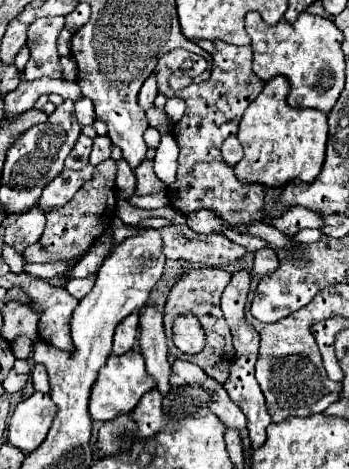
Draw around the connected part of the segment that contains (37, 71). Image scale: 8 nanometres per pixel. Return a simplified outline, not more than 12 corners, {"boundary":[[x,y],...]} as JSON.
{"boundary":[[62,16],[28,28],[26,80],[62,78],[56,38]]}

